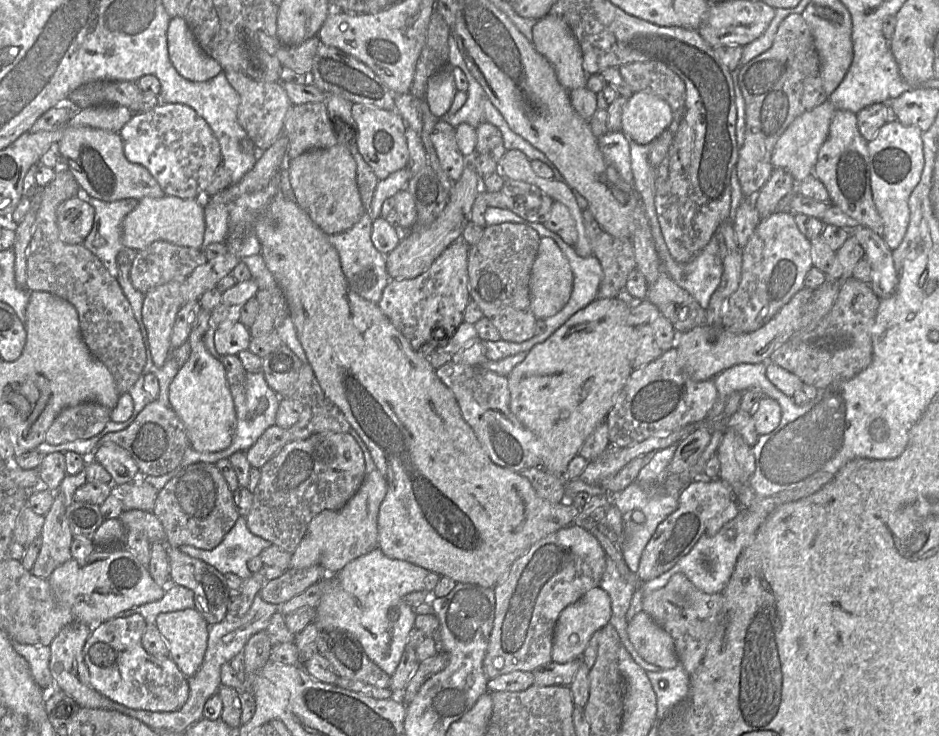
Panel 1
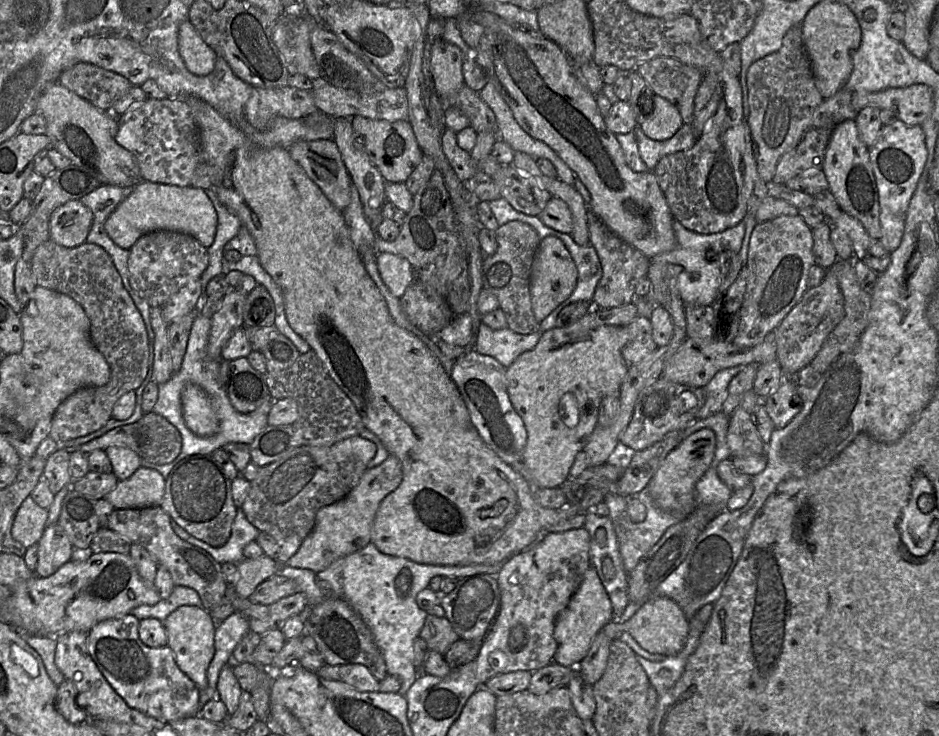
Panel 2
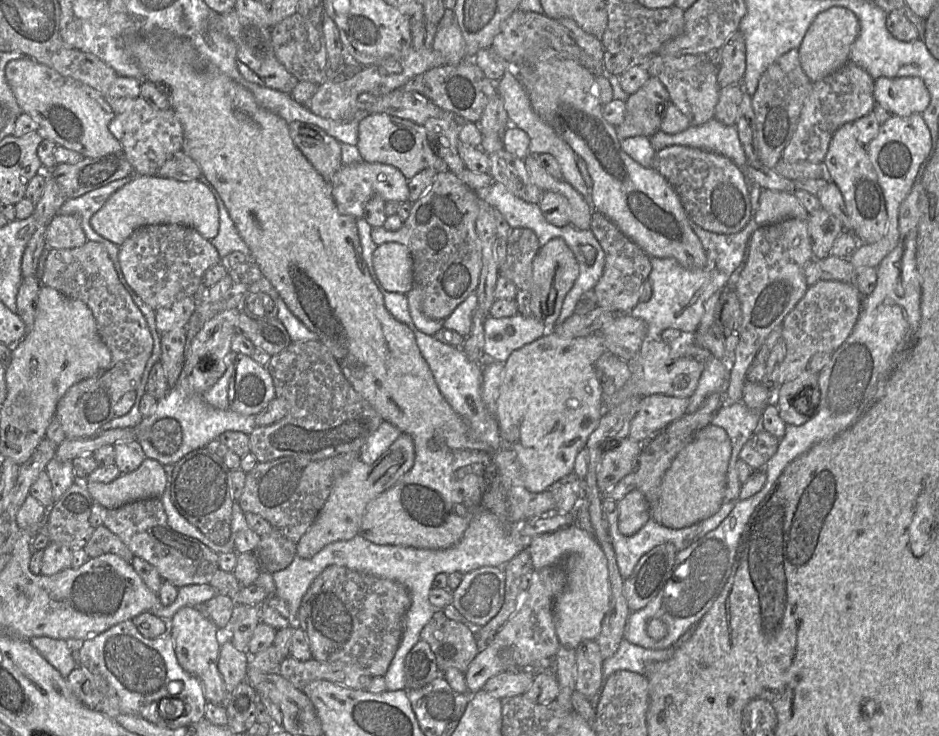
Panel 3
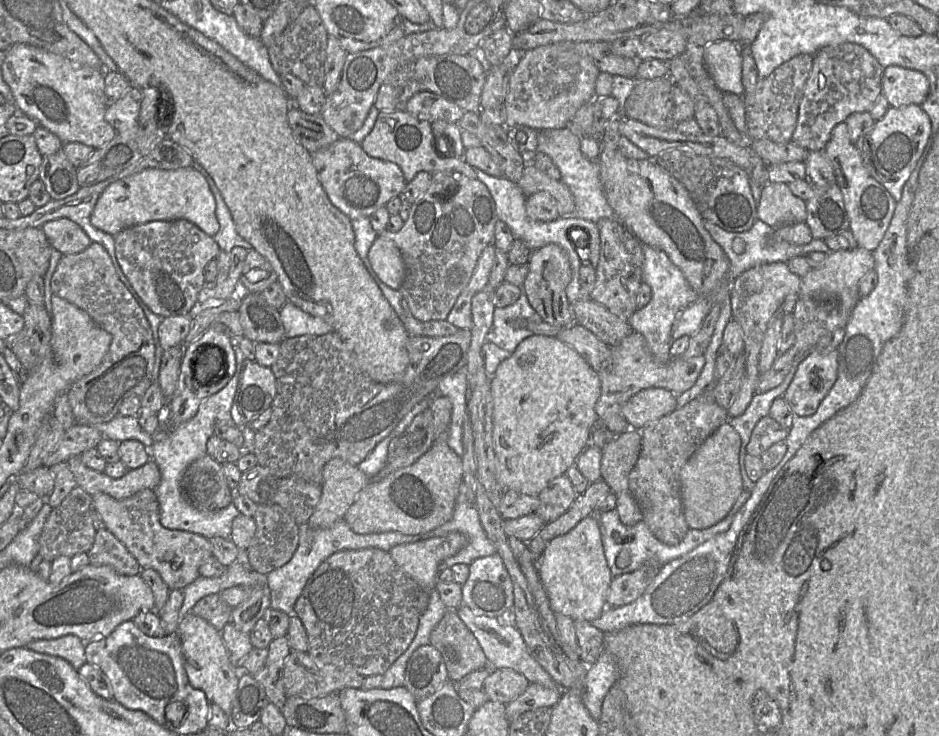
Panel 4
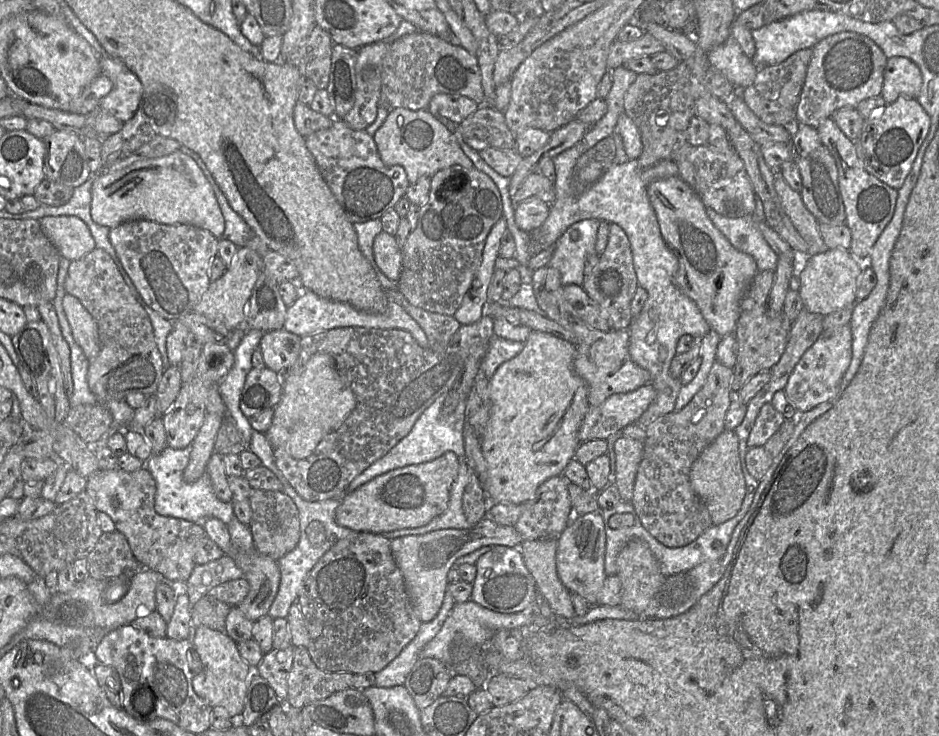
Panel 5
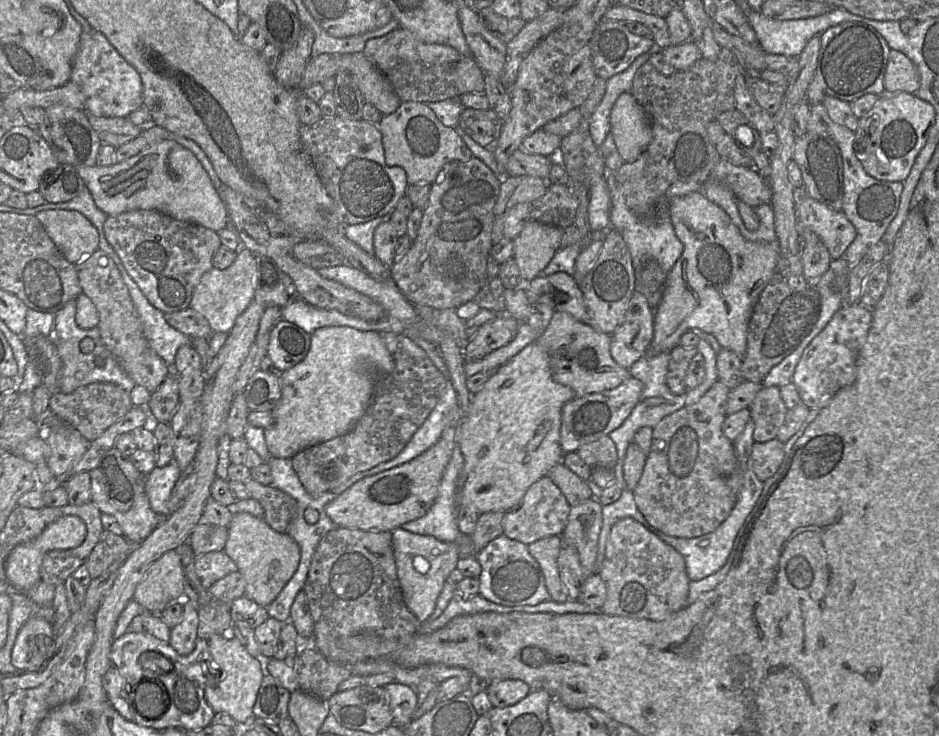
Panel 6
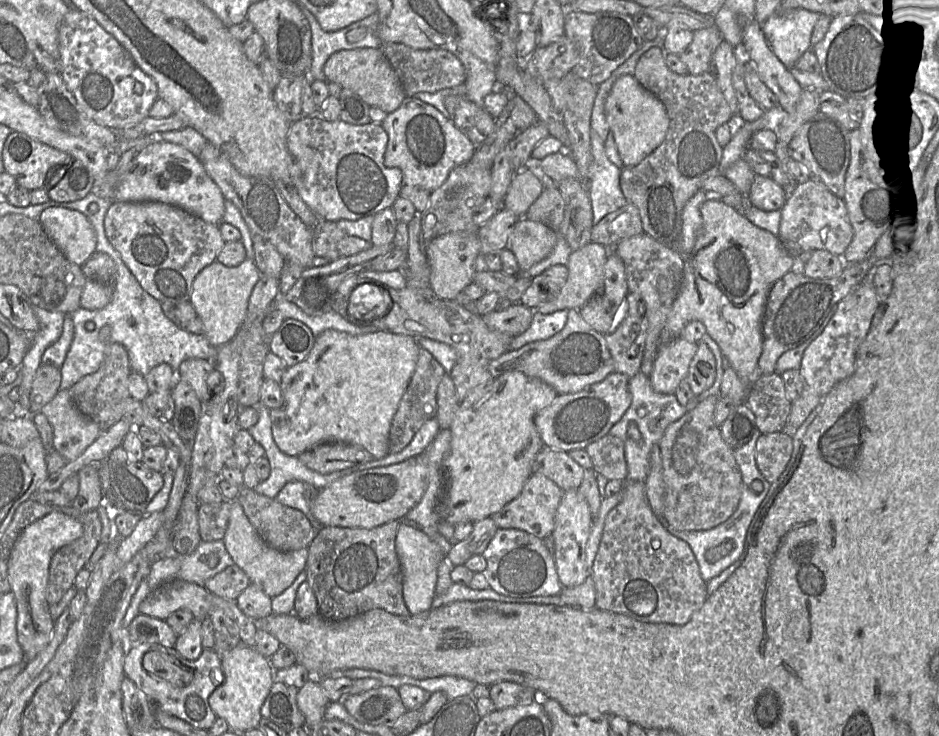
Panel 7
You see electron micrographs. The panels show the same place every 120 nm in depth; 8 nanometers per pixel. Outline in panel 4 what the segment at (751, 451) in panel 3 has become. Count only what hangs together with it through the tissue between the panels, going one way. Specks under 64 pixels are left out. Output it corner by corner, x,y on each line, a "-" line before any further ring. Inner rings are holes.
767,415
760,419
753,429
746,452
761,457
773,444
785,441
787,434
788,429

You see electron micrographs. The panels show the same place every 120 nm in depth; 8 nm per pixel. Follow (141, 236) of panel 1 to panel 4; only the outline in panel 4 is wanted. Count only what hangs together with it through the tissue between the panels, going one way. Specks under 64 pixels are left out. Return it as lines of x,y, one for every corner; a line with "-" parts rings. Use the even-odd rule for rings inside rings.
193,167
176,170
148,168
139,173
118,179
109,184
101,193
90,217
93,227
112,236
133,225
145,224
152,221
172,220
187,220
210,237
214,237
219,231
215,198
205,178

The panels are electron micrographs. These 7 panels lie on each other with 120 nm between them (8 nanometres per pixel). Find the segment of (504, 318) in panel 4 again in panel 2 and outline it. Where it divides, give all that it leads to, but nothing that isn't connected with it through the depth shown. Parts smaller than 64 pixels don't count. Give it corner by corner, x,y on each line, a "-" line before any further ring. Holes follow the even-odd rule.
481,323
475,341
470,347
479,354
495,358
503,367
508,368
521,354
533,349
542,332
519,334
510,328
493,330

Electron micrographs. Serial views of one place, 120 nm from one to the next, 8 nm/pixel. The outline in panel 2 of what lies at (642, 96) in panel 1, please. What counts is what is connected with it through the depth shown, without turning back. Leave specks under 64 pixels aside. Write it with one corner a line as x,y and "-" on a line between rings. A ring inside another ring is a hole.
654,94
652,107
644,110
637,128
651,139
664,140
670,138
683,123
678,109
667,99

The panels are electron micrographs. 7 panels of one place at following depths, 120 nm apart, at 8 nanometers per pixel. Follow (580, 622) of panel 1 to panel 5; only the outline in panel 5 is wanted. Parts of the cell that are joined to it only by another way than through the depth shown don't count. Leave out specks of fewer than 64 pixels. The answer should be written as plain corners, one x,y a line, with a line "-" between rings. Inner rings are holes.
600,511
585,515
575,515
566,528
557,537
556,567
557,573
571,592
583,597
591,606
597,605
597,597
606,578
604,560
606,534
604,520

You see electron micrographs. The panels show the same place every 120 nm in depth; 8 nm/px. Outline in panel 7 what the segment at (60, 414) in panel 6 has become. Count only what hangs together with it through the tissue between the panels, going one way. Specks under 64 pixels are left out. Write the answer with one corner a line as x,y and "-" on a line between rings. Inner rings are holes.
113,343
108,348
108,353
101,367
68,389
76,408
83,415
96,422
101,433
110,429
124,417
125,400
130,397
128,382
131,371
126,348
119,343

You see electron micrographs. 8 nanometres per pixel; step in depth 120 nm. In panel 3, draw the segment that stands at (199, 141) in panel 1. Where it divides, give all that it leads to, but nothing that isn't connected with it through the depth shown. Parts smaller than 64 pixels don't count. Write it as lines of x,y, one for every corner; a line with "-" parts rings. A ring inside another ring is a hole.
139,96
117,113
109,124
110,132
121,143
122,151
135,175
157,176
158,169
175,152
182,151
183,127
170,107
159,109

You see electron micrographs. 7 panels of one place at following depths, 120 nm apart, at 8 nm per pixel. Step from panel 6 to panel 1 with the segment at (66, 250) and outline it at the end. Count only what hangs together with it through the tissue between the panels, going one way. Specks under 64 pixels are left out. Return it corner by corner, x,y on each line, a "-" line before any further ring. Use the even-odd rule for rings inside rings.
84,194
61,203
56,211
60,239
66,244
82,244
92,229
94,215

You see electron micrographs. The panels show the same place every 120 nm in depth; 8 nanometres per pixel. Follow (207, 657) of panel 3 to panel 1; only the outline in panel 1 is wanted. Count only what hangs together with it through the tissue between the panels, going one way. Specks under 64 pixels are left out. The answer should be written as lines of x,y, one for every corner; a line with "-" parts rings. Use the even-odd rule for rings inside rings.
189,608
160,613
155,620
155,625
167,643
169,656
179,670
186,678
193,676
200,668
206,652
208,623
195,608

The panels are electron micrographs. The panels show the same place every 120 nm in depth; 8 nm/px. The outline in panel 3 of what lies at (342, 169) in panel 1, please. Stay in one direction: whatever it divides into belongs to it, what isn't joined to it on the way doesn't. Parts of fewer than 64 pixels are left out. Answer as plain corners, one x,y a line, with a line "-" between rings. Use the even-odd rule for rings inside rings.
294,121
288,127
296,147
324,180
329,182
342,165
340,142
312,124

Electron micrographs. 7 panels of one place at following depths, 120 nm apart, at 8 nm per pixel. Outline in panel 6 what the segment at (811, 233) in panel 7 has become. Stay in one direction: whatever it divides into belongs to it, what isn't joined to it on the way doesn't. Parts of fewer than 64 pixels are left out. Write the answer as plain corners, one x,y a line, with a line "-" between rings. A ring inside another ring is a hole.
805,192
797,199
796,213
798,234
800,228
813,231
833,260
841,258
856,237
856,229
843,211
835,211

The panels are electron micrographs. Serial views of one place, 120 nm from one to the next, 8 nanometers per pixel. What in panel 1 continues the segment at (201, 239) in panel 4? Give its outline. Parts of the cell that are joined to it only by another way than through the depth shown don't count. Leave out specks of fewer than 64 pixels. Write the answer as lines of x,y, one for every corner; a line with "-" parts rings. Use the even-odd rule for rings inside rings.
159,240
138,251
130,280
137,290
146,294
157,286
185,279
207,261
201,249

